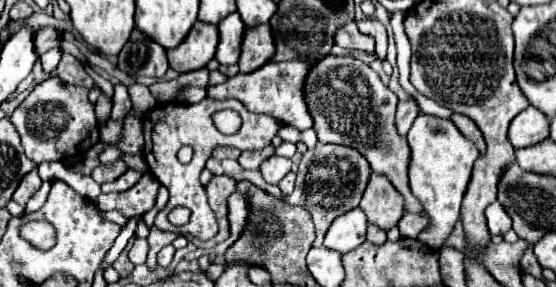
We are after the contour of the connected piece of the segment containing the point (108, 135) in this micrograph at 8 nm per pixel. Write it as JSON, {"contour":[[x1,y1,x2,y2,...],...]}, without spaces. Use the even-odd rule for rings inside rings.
{"contour":[[109,119,106,125,100,126,99,130,100,140,111,145,116,145,121,138,122,126,123,119,121,120]]}

